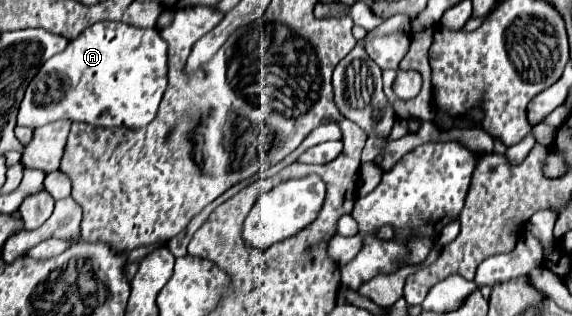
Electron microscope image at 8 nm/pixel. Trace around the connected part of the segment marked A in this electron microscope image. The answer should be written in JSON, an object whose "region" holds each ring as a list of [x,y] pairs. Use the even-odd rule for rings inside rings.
{"region":[[[99,21],[69,41],[65,51],[43,63],[25,91],[17,125],[33,129],[57,119],[71,119],[95,127],[139,129],[153,121],[165,87],[167,43],[159,31]]]}

